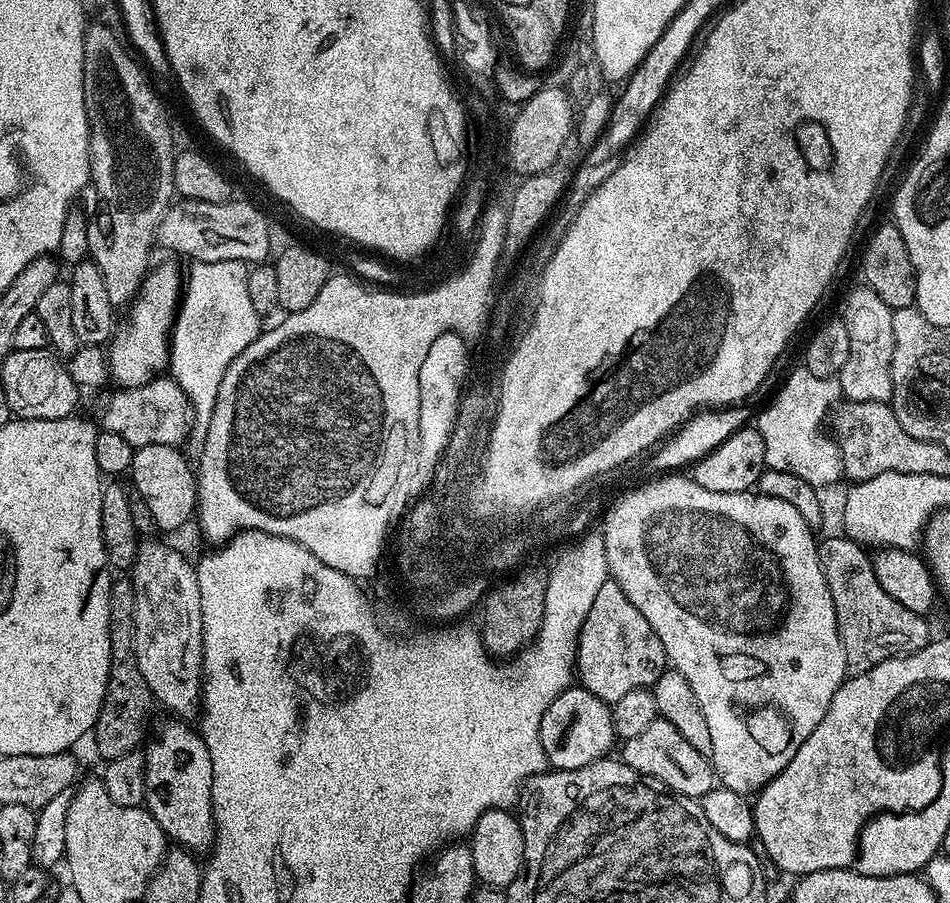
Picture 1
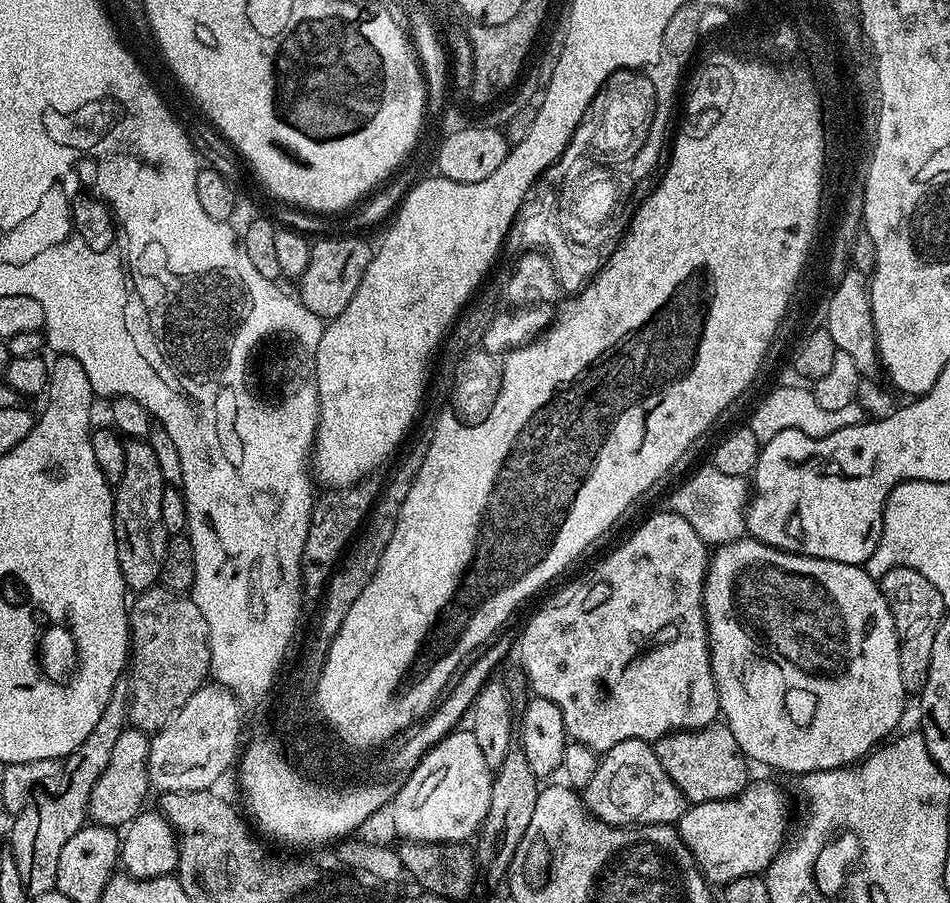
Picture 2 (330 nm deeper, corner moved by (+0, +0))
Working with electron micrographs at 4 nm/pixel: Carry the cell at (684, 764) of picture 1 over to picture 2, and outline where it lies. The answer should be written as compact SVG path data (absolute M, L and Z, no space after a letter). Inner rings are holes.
M627 740L610 746L610 750L599 757L594 778L590 778L582 790L582 799L584 807L596 819L615 828L638 824L675 825L690 806L670 774L662 770L655 747L646 740Z

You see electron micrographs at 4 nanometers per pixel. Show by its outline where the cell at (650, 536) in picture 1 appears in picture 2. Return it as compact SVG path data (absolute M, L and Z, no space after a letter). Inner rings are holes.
M751 538L721 544L711 553L708 572L704 576L704 626L708 629L708 653L718 690L720 716L734 738L738 738L738 746L749 761L756 763L757 760L768 768L777 768L780 772L796 772L795 774L846 768L863 760L897 731L895 728L904 716L906 699L900 665L900 643L890 606L880 593L879 583L861 565L799 556Z

